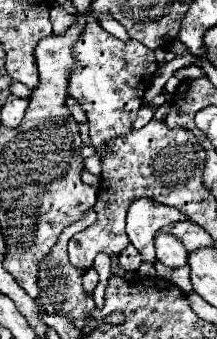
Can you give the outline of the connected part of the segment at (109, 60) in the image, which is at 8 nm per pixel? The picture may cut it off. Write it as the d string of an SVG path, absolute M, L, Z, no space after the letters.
M94 16L86 18L86 26L72 46L72 56L74 66L68 78L68 94L84 108L90 124L92 146L96 152L102 152L108 140L132 130L132 122L144 104L144 92L152 84L158 62L150 48L138 40L118 40L108 34Z

